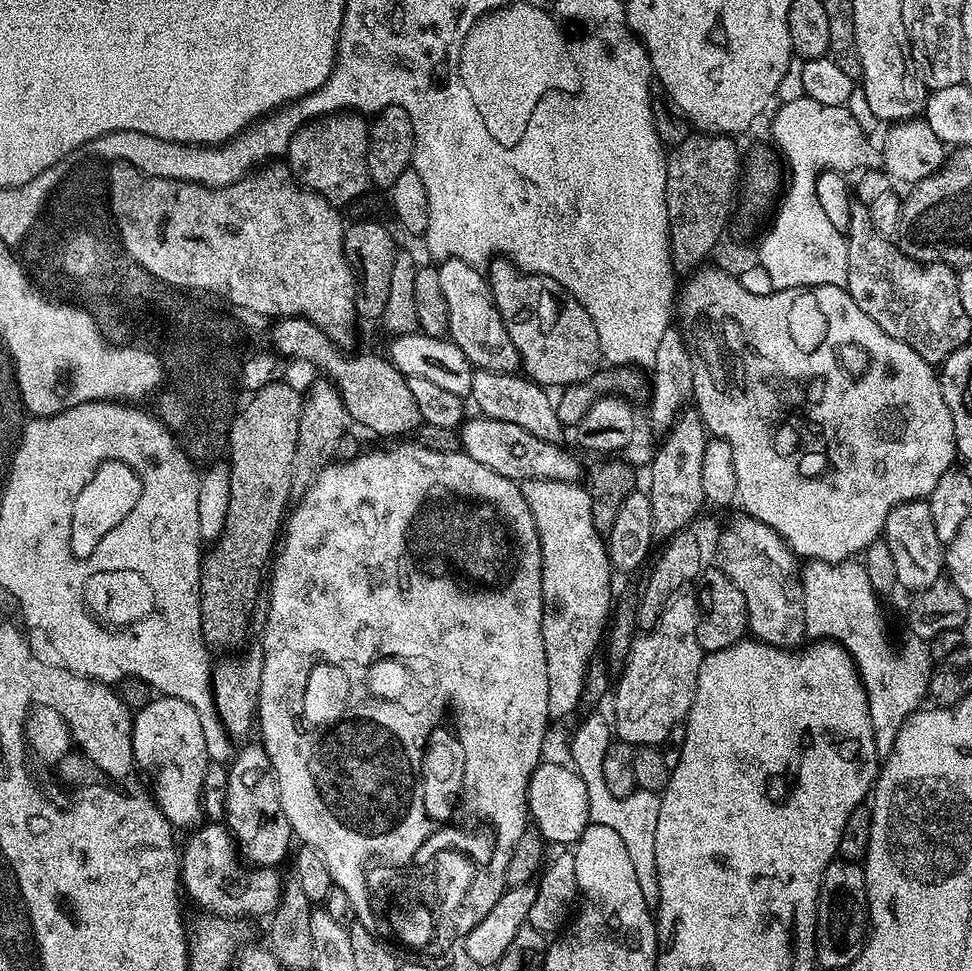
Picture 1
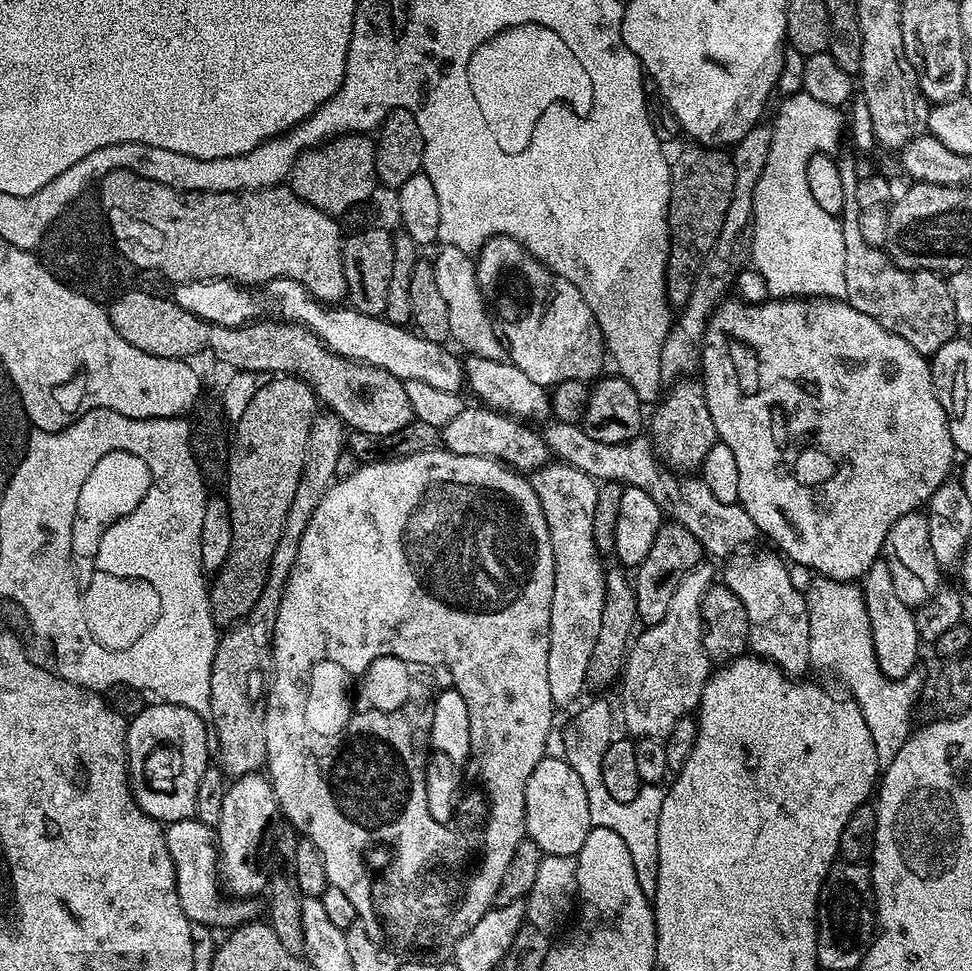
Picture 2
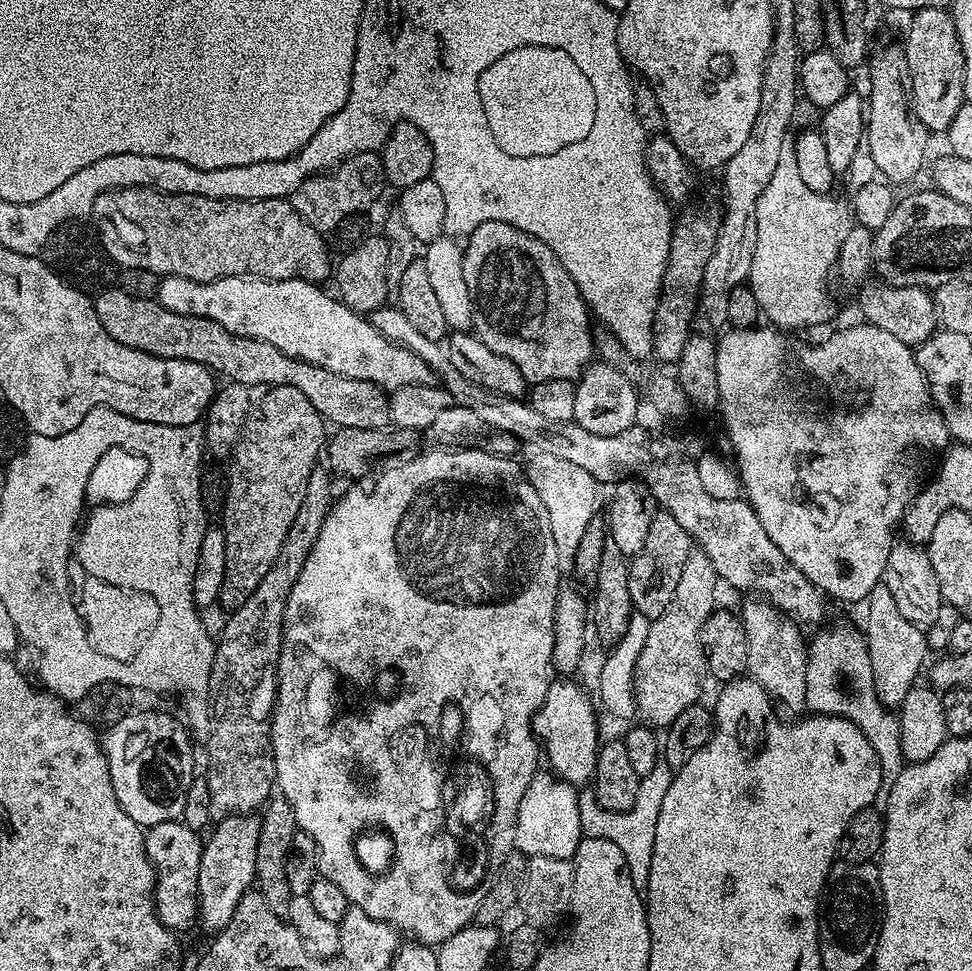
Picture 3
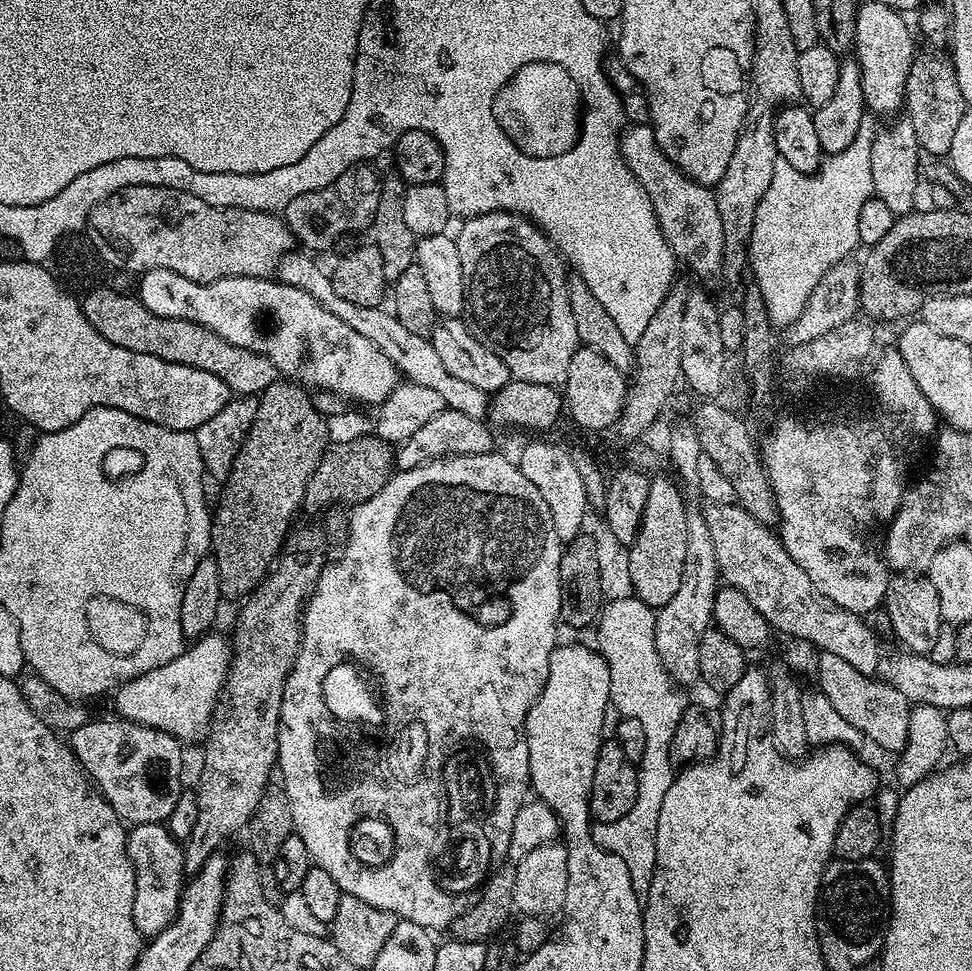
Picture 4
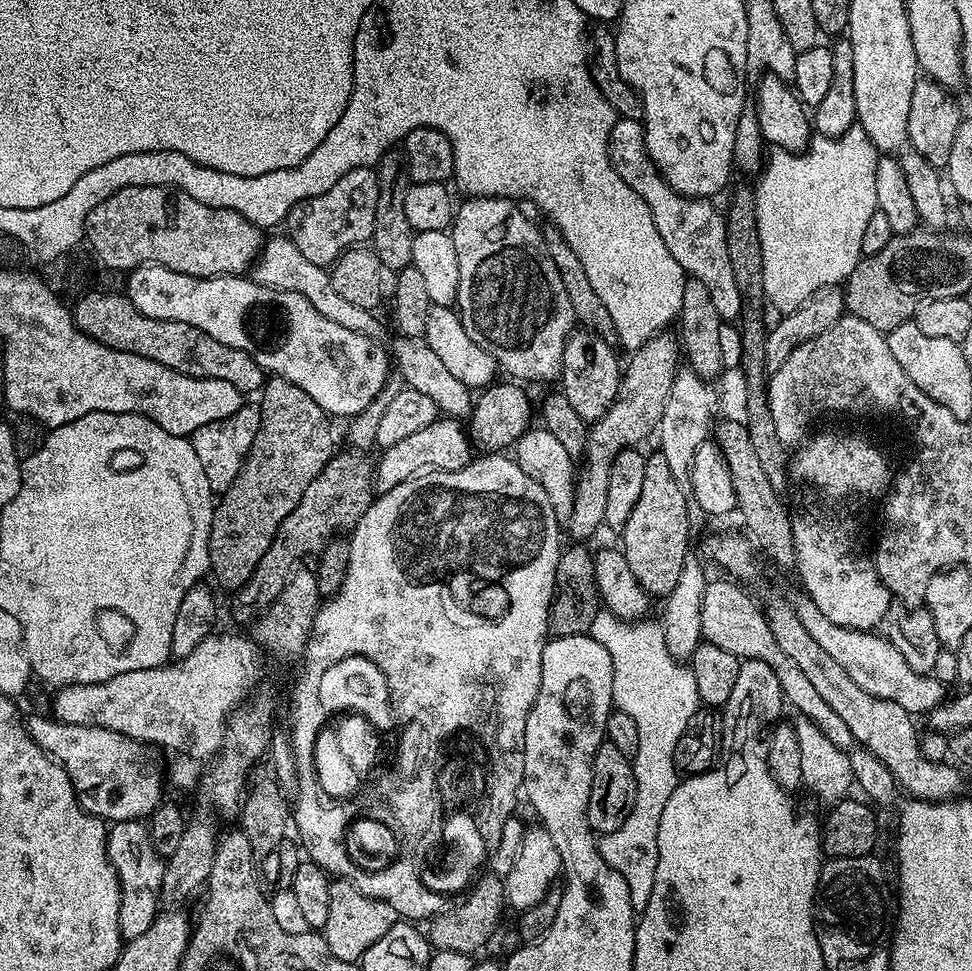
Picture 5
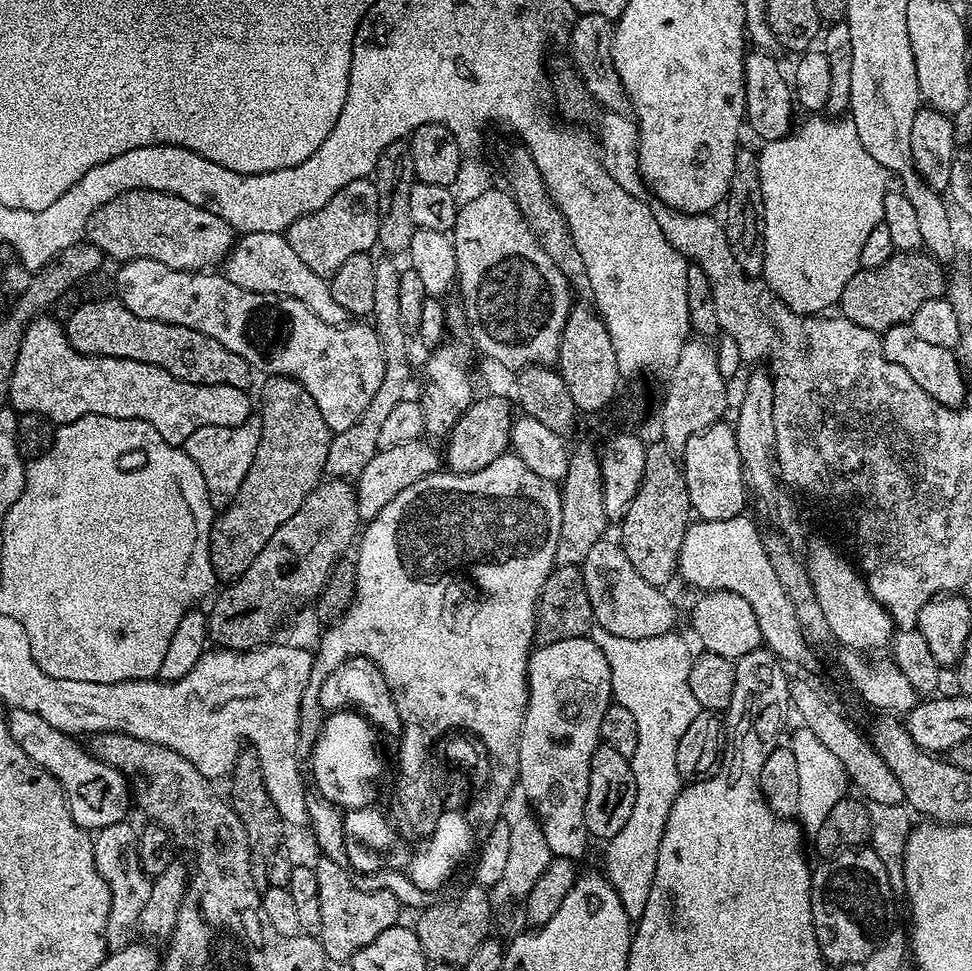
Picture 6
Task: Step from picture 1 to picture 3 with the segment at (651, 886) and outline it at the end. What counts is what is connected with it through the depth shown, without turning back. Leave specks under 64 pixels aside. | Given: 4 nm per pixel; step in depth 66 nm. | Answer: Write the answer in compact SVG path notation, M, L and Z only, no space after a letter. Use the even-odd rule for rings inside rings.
M658 763L650 774L640 778L638 798L634 798L634 806L625 812L611 812L602 807L595 795L585 795L580 802L580 831L585 837L593 836L614 842L618 850L622 850L622 858L626 858L626 866L634 886L647 889L650 878L650 858L654 854L654 830L658 830L658 810L662 810L662 798L666 798L666 790L670 790L674 772L664 763Z

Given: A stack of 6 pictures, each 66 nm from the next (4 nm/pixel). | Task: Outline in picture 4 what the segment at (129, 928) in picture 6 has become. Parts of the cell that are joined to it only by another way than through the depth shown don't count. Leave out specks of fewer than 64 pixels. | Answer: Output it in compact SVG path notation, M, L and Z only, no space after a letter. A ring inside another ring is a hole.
M163 823L137 824L128 832L128 857L134 866L134 918L141 936L157 936L180 909L180 895L186 887L184 849Z

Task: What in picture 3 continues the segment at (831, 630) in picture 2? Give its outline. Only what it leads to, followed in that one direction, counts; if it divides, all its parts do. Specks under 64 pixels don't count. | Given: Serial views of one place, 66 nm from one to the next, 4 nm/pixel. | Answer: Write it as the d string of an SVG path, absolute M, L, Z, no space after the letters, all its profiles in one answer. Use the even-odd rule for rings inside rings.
M840 628L837 632L820 632L811 637L806 666L806 703L820 704L820 708L836 708L836 716L853 720L866 734L874 754L878 754L884 784L890 786L906 763L900 737L900 721L895 711L889 710L876 697L876 683L872 677L867 639L856 628ZM840 676L852 683L852 693L840 689Z

